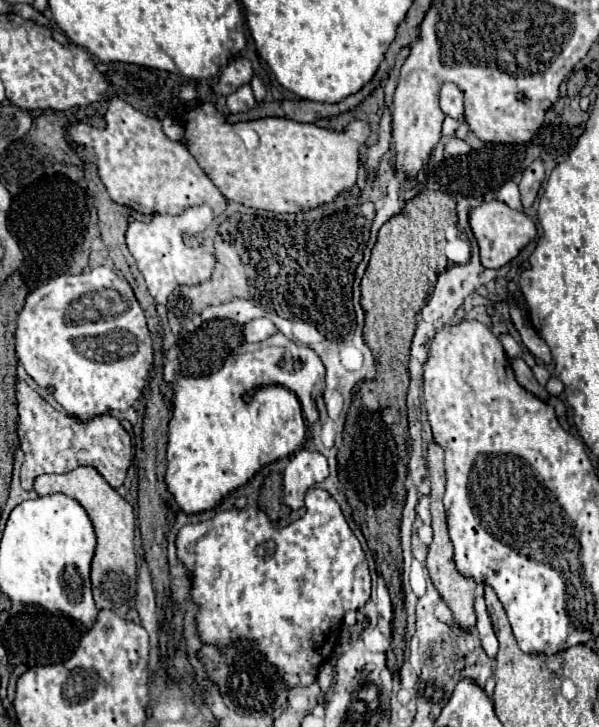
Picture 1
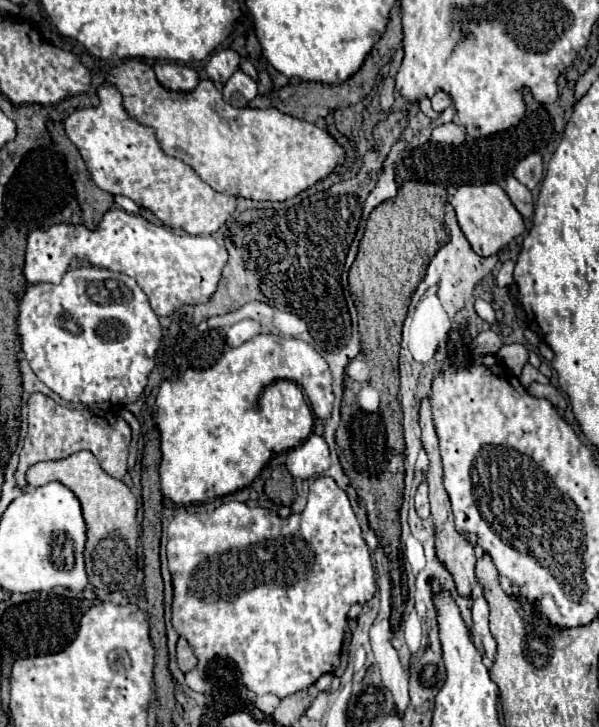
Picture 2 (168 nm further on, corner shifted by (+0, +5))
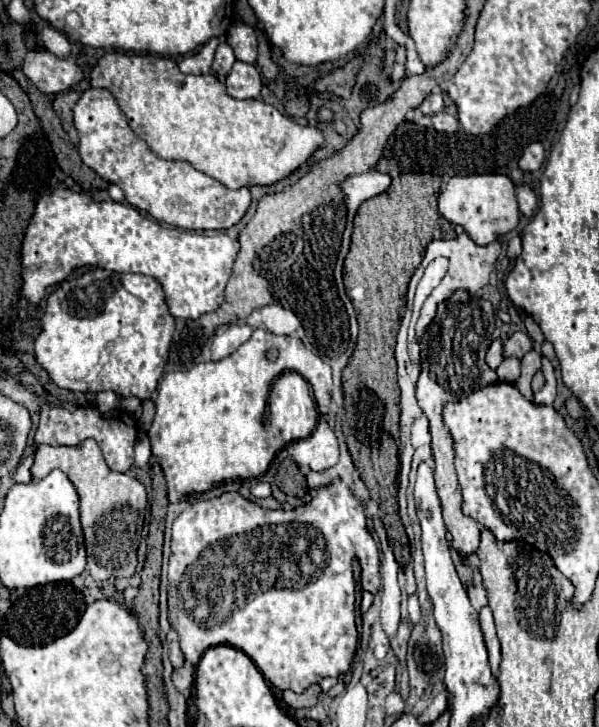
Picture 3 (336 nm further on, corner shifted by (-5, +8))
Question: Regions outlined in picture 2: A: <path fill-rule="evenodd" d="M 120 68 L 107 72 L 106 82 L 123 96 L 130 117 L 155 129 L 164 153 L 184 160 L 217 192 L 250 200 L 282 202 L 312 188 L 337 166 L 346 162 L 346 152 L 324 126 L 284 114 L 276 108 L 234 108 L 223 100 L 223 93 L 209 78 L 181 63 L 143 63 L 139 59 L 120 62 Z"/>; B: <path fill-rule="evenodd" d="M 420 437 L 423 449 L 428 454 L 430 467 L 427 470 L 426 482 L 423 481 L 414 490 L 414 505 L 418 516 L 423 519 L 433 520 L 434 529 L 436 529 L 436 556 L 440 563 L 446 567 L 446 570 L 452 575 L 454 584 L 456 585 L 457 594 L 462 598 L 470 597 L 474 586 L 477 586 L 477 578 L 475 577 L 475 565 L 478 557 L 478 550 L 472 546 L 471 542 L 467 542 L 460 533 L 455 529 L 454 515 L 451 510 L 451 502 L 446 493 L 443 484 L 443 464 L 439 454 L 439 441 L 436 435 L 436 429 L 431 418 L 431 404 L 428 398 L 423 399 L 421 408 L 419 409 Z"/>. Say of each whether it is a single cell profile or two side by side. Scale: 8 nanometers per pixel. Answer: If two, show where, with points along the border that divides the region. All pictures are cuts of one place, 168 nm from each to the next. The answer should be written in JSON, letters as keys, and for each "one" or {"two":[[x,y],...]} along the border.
{"A":{"two":[[152,64],[155,79],[164,87],[175,91],[191,90],[200,77]]},"B":{"two":[[427,482],[428,500],[430,517]]}}

